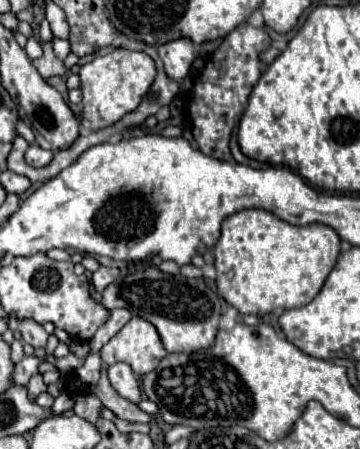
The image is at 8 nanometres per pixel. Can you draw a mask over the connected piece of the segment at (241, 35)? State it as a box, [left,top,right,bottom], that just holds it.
[188,24,270,160]

